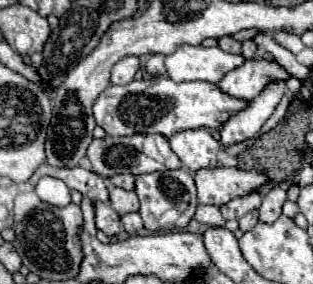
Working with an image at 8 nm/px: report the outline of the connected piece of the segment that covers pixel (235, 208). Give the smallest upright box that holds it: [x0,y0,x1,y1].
[220,193,262,219]

